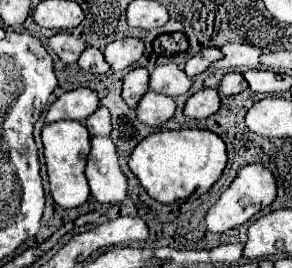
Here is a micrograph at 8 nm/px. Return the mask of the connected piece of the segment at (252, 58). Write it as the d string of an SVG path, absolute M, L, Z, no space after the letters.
M229 43L221 47L220 50L224 57L212 64L216 69L229 69L240 66L256 69L261 54L270 53L270 49L266 49L266 47L248 45L248 43Z

